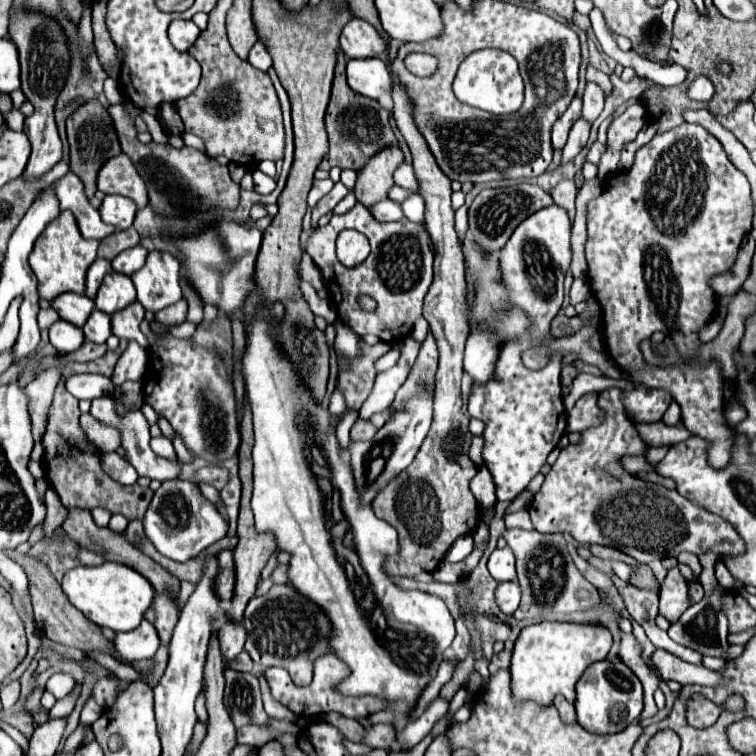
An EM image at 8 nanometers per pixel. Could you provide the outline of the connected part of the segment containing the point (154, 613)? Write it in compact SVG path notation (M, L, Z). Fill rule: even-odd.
M157 593L153 597L153 605L149 611L145 611L145 619L151 621L161 637L161 643L167 645L173 635L173 627L179 619L179 611L175 607L175 597L169 597L169 593Z

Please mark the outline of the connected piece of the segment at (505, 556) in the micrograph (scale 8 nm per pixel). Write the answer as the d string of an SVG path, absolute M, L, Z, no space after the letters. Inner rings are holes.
M509 547L505 549L495 549L489 557L489 573L497 583L503 581L515 581L515 557Z

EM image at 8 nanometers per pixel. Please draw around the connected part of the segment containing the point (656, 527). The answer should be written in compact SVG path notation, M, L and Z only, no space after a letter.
M619 389L601 391L599 407L605 413L603 425L583 431L581 443L561 449L541 489L535 493L529 505L533 527L539 533L569 533L585 545L599 543L621 549L637 563L677 557L683 551L695 555L713 551L719 559L745 553L745 543L725 519L693 505L673 489L641 481L627 473L619 465L619 459L623 455L643 455L647 445L625 413Z

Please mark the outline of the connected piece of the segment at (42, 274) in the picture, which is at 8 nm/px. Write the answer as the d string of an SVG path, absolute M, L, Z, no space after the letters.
M61 211L39 235L39 239L35 241L35 247L29 255L29 265L39 281L37 283L39 297L53 301L57 295L61 295L65 291L83 295L85 293L85 273L97 257L97 247L99 247L99 241L81 237L81 231L77 229L73 213Z

